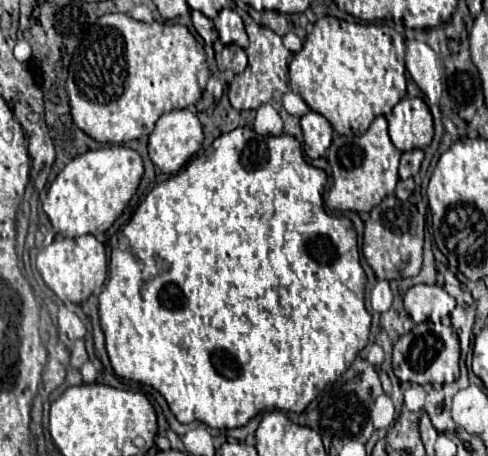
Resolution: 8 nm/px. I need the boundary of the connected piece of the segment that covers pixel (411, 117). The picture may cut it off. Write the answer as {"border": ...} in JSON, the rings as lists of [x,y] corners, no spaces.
{"border":[[[422,98],[400,100],[386,120],[388,120],[388,132],[392,138],[392,144],[400,152],[410,152],[416,148],[424,150],[432,142],[432,114],[430,114],[430,108],[426,106],[426,102]]]}

